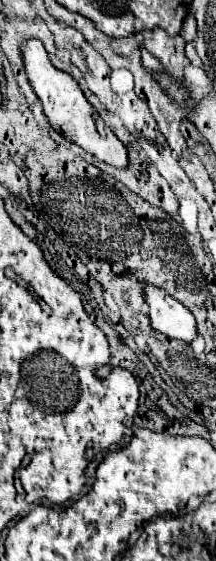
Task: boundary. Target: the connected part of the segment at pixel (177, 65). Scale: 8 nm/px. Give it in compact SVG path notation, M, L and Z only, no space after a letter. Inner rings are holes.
M145 29L143 35L143 47L159 59L163 65L163 71L175 79L177 83L183 83L183 69L191 61L185 55L185 39L181 35L167 35L163 29Z

